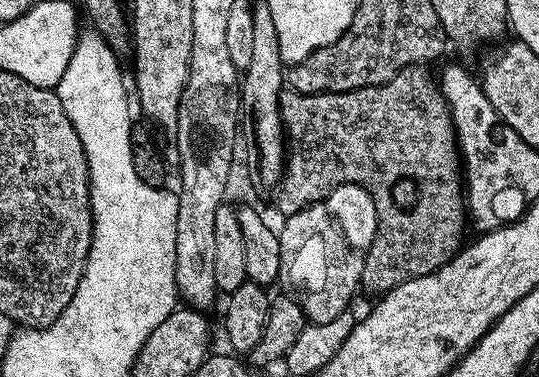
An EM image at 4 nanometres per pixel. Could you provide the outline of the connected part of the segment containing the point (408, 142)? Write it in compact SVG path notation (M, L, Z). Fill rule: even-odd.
M409 64L406 68L400 69L386 84L381 86L359 86L356 90L347 90L346 92L303 94L291 88L285 88L280 91L280 119L284 125L284 136L286 139L286 165L282 179L284 194L277 196L276 206L281 210L281 215L297 214L299 210L304 209L306 206L315 206L323 203L330 196L330 192L342 184L365 186L370 192L370 196L374 200L374 208L378 212L378 232L374 236L374 240L368 245L366 257L364 258L364 271L360 277L360 285L365 291L368 289L370 293L376 294L375 296L383 296L406 280L414 280L418 276L434 272L439 266L446 266L456 256L457 250L461 249L462 243L465 241L466 191L462 181L462 159L458 153L456 134L448 106L445 104L443 96L441 96L435 77L433 74L431 76L427 70L428 68L425 65ZM403 178L409 178L416 185L416 199L413 200L412 207L409 210L400 210L400 206L396 203L395 198L396 185Z

